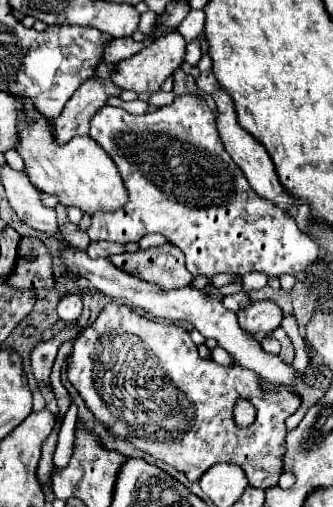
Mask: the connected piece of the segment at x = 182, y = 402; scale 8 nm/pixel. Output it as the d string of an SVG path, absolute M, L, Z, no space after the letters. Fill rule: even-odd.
M110 303L98 319L76 337L68 361L68 379L94 417L106 423L114 435L128 439L154 459L176 467L190 481L198 481L214 463L234 463L244 469L252 487L268 489L278 485L284 457L284 421L300 407L300 395L286 387L280 391L262 391L260 377L254 371L222 367L212 359L202 359L186 329L146 319L126 305ZM240 399L246 399L256 407L256 419L246 429L240 429L234 423L234 407Z

